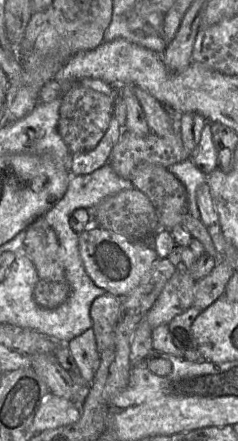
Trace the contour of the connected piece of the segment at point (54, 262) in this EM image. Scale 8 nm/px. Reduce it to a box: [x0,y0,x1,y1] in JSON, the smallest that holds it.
[23,216,71,309]

